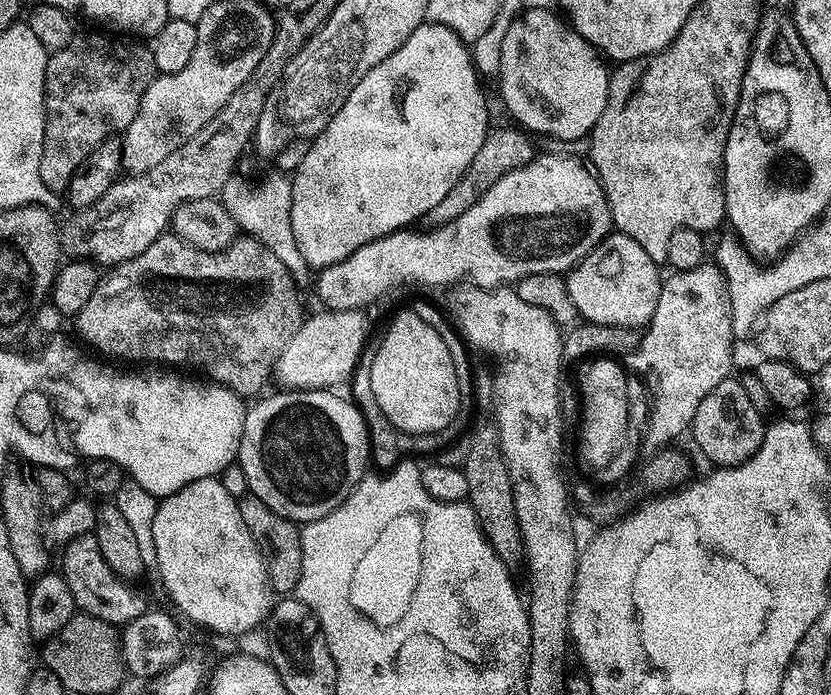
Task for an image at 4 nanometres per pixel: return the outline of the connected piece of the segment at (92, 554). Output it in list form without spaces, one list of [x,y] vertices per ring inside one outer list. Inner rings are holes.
[[[85,534],[73,536],[63,545],[64,558],[61,573],[67,586],[70,587],[77,609],[85,615],[102,618],[117,626],[125,626],[131,620],[138,618],[146,610],[146,604],[140,596],[131,592],[129,585],[110,570],[106,558],[98,548],[95,535]]]

